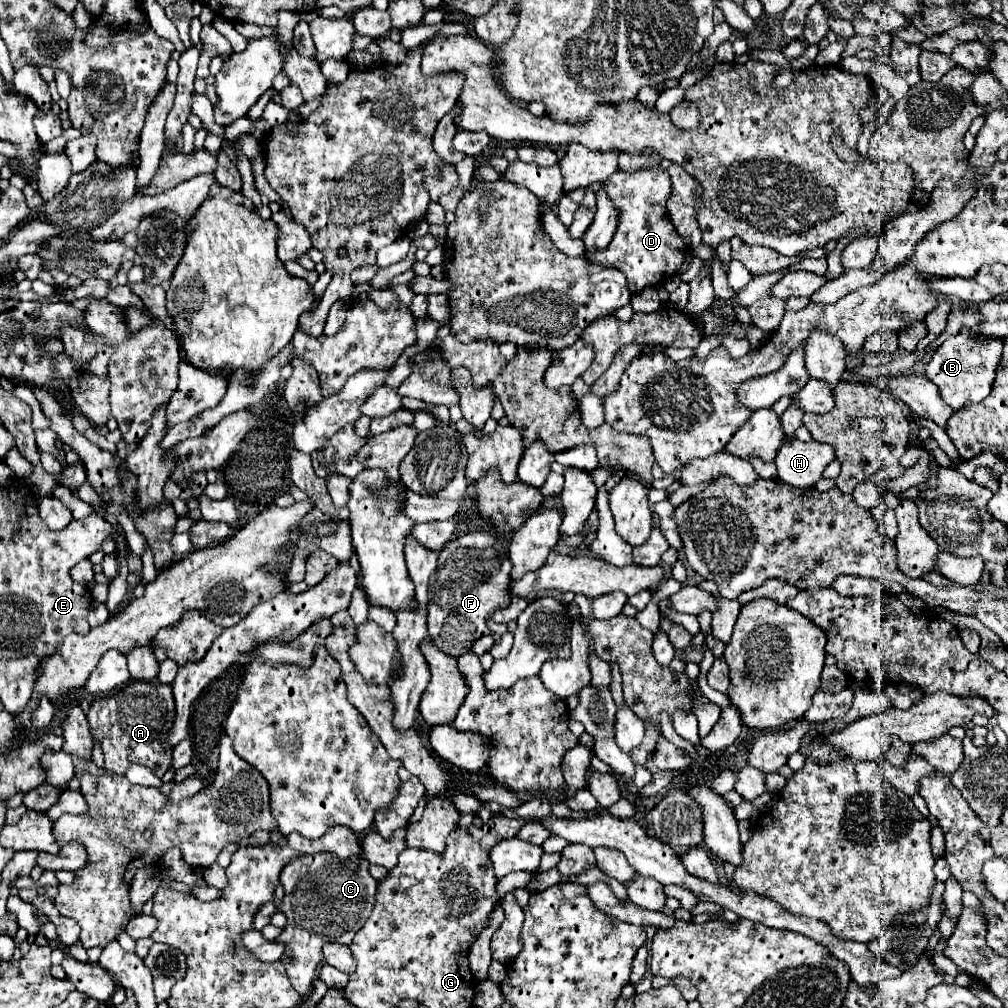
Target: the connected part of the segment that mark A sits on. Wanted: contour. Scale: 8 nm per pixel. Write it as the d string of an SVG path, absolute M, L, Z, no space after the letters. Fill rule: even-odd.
M129 682L125 688L105 698L95 698L87 720L93 736L99 740L105 756L105 768L125 774L131 764L147 766L155 776L163 776L171 764L171 750L163 748L175 718L175 702L169 684Z

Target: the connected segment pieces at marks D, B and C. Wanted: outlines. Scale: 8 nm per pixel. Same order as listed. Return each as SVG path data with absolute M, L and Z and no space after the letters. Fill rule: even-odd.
M661 166L641 168L637 172L617 170L605 182L605 190L619 208L619 228L607 248L595 252L585 250L587 260L599 266L611 266L621 270L627 276L633 294L641 292L647 286L657 286L659 282L665 282L663 278L673 276L687 254L687 246L683 238L679 238L679 234L675 232L675 226L667 216L665 206L659 206L667 204L667 194L671 192L669 174Z
M961 328L961 332L947 342L943 342L931 356L931 362L925 368L925 376L937 384L941 398L951 406L953 412L959 412L963 406L977 404L991 392L995 380L995 370L1001 358L1001 340L987 338L973 332L971 328Z
M317 852L317 854L299 854L287 866L281 870L279 882L285 888L285 898L281 902L281 912L287 916L287 926L283 934L277 938L277 942L285 942L287 950L283 954L285 966L287 966L287 976L291 980L291 986L301 996L311 994L313 980L317 976L317 970L323 962L323 952L321 946L325 942L337 942L337 944L349 944L355 936L357 930L365 924L365 920L371 916L373 904L375 904L375 892L377 892L377 882L369 874L369 862L361 856L351 856L351 858L335 858L335 854L327 852Z

